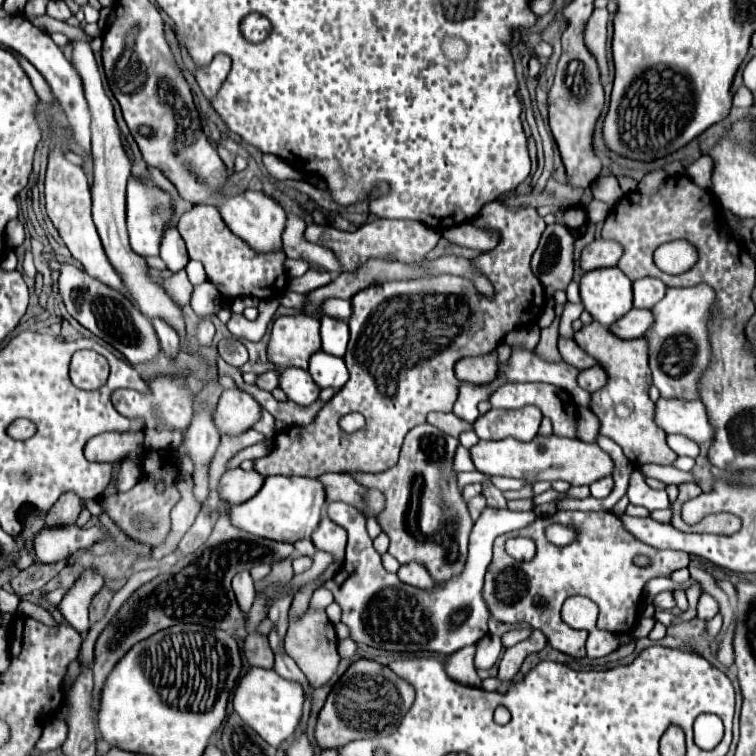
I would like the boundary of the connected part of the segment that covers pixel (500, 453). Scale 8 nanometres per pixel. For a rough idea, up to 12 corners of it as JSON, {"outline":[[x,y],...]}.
{"outline":[[479,441],[477,471],[591,485],[613,473],[597,443]]}

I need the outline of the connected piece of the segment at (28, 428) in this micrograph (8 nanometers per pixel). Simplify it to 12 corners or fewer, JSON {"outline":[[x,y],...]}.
{"outline":[[17,419],[7,435],[19,441],[33,437],[35,425],[27,419]]}

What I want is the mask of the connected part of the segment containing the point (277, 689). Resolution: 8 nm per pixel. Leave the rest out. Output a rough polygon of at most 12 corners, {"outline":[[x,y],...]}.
{"outline":[[251,667],[233,709],[278,748],[297,727],[303,687]]}

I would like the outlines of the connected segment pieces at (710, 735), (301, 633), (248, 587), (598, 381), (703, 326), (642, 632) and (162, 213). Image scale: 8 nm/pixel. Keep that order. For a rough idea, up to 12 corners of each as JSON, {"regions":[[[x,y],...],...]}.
{"regions":[[[701,715],[693,732],[699,748],[715,748],[724,726],[717,715]],[[307,607],[289,621],[285,653],[321,687],[335,673],[335,629]],[[249,571],[233,579],[239,607],[249,611],[255,601],[253,579]],[[599,365],[579,371],[577,383],[585,391],[601,389],[607,375]],[[709,285],[669,289],[651,309],[653,385],[699,399],[709,365]],[[641,617],[633,629],[633,635],[647,637],[655,621]],[[149,179],[127,183],[131,249],[159,253],[173,211]]]}

